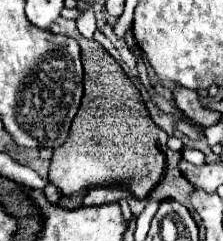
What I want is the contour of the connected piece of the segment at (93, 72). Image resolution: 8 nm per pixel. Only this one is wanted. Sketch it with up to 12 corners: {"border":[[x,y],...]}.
{"border":[[74,20],[84,98],[48,180],[84,206],[188,202],[181,153]]}

